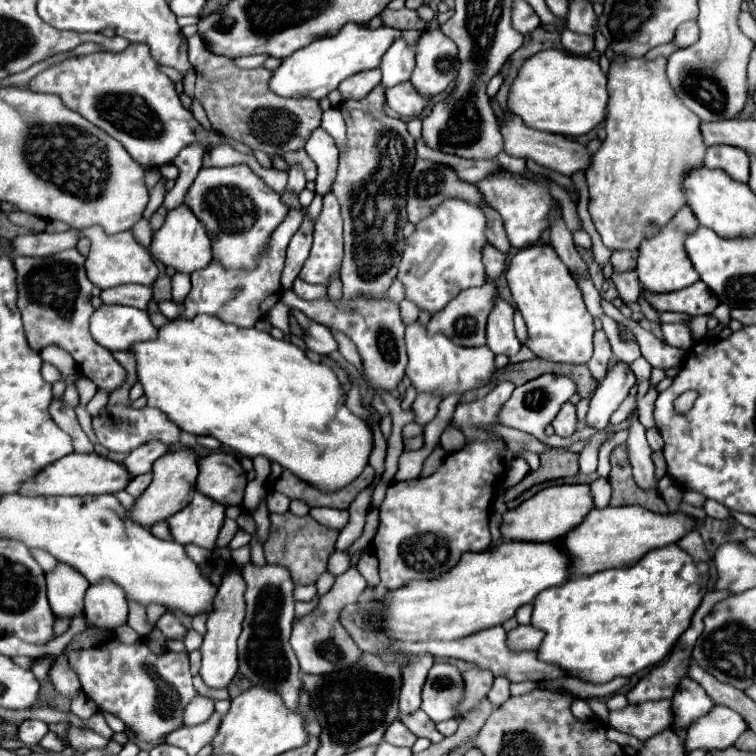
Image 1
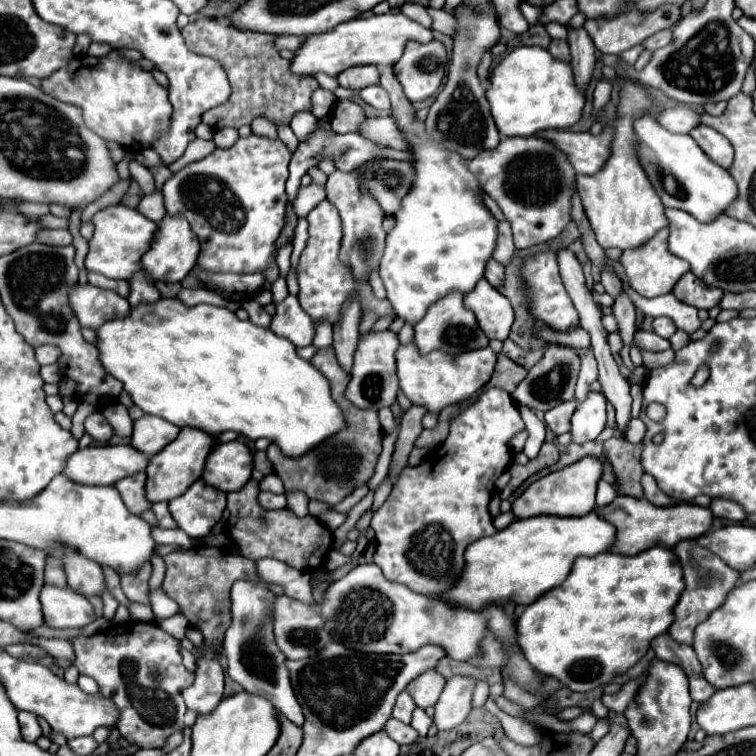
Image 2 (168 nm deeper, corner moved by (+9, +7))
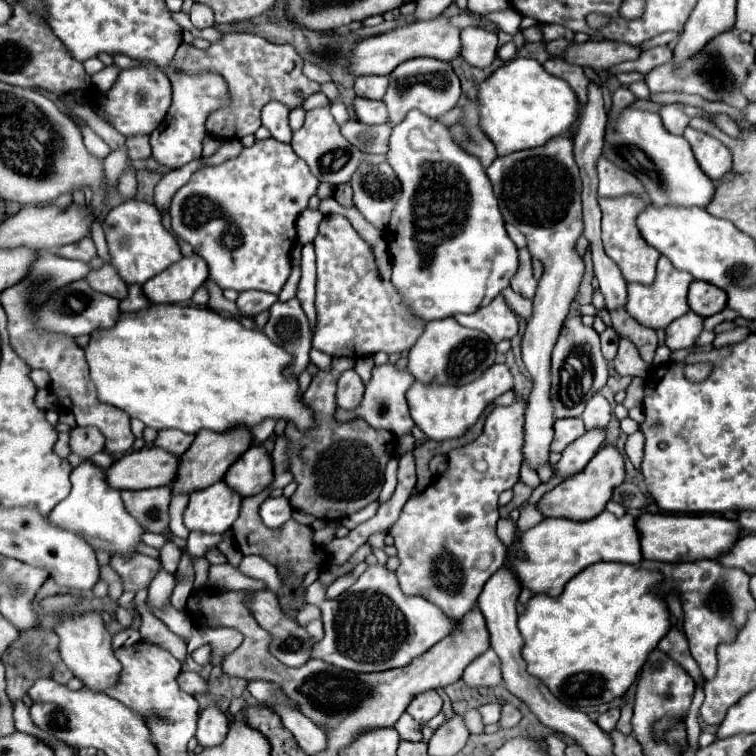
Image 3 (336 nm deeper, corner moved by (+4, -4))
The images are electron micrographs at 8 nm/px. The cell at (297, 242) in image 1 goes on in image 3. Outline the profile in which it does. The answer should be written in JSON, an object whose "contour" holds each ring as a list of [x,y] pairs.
{"contour":[[[246,290],[246,292],[240,292],[236,304],[238,304],[238,308],[240,308],[244,314],[256,316],[258,312],[268,310],[276,300],[278,300],[276,294],[260,292],[260,290]]]}

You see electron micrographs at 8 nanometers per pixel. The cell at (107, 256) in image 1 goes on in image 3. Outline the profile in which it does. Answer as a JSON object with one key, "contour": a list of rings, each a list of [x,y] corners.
{"contour":[[[126,200],[114,206],[102,222],[112,264],[116,266],[120,278],[130,284],[144,284],[150,276],[166,270],[170,264],[182,258],[174,236],[162,226],[160,212],[142,200]]]}

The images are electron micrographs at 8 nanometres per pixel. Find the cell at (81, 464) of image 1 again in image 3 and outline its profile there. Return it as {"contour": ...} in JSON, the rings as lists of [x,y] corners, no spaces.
{"contour":[[[142,448],[138,452],[128,452],[116,460],[110,468],[104,470],[106,484],[116,490],[132,488],[156,488],[168,486],[178,468],[178,458],[160,448]]]}

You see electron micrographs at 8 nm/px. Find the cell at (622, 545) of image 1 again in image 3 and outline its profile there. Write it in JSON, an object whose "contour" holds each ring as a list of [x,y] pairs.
{"contour":[[[644,512],[636,518],[636,528],[640,530],[640,546],[642,558],[652,562],[694,562],[700,558],[718,558],[722,552],[728,552],[738,538],[738,524],[734,520],[726,520],[718,514],[650,514]]]}

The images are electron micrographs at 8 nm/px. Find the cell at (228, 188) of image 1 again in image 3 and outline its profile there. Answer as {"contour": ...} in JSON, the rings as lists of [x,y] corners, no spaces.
{"contour":[[[274,138],[256,140],[254,146],[244,148],[240,156],[226,160],[214,168],[200,168],[192,174],[172,198],[170,216],[172,230],[186,240],[196,254],[208,264],[208,278],[222,290],[236,292],[260,290],[278,294],[290,276],[290,248],[296,238],[296,218],[308,206],[312,194],[316,194],[318,180],[310,174],[304,160],[300,160],[290,144],[282,144]]]}

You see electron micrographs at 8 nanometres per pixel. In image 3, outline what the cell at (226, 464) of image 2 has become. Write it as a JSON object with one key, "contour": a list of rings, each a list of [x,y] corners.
{"contour":[[[252,446],[228,468],[224,482],[240,496],[254,496],[272,482],[272,458],[262,446]]]}

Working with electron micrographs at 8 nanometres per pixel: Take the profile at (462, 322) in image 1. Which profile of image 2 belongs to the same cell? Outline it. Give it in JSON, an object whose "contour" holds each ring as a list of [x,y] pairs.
{"contour":[[[451,293],[451,297],[443,297],[443,301],[437,301],[435,305],[431,305],[431,309],[427,309],[427,315],[413,329],[417,333],[417,341],[413,339],[413,343],[417,345],[421,355],[427,355],[431,351],[457,355],[465,351],[483,349],[489,345],[487,335],[479,329],[475,315],[469,309],[465,309],[463,297],[459,297],[459,293]]]}

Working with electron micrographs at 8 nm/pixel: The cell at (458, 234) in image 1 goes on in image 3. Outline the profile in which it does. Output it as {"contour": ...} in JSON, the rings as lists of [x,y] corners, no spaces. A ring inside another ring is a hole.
{"contour":[[[408,112],[404,120],[392,126],[388,164],[402,182],[402,198],[398,200],[388,224],[388,250],[392,258],[392,284],[404,306],[420,320],[430,322],[448,318],[458,312],[476,312],[488,306],[506,286],[518,266],[518,248],[508,238],[498,200],[480,160],[464,152],[448,134],[446,126],[430,120],[422,112]],[[430,242],[440,242],[432,248]]]}

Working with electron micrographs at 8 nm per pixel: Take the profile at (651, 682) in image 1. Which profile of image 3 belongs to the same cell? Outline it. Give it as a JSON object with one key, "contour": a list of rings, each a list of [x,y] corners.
{"contour":[[[610,708],[608,712],[600,714],[600,718],[598,718],[598,726],[600,726],[604,732],[610,732],[610,730],[616,726],[618,718],[620,718],[620,710],[618,710],[618,708]]]}

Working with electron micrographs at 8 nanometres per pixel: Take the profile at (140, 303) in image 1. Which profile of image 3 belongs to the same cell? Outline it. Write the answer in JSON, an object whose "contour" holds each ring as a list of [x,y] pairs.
{"contour":[[[104,264],[100,270],[90,270],[90,274],[86,276],[86,282],[96,290],[96,292],[102,292],[102,294],[108,294],[116,300],[124,300],[126,294],[128,294],[128,288],[126,284],[118,278],[116,270],[108,264]]]}

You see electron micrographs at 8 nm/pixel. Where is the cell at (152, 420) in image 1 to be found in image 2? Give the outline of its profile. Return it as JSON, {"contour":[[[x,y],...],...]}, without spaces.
{"contour":[[[95,411],[85,419],[85,431],[95,439],[95,441],[109,441],[113,437],[113,429],[107,423],[107,419]]]}

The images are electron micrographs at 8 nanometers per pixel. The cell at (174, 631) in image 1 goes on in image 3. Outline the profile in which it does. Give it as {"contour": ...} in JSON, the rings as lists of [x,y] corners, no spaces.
{"contour":[[[144,554],[132,556],[132,560],[122,560],[120,556],[112,556],[110,566],[122,578],[124,592],[128,592],[128,590],[138,592],[138,590],[146,588],[160,570],[160,562],[150,556],[144,556]]]}

